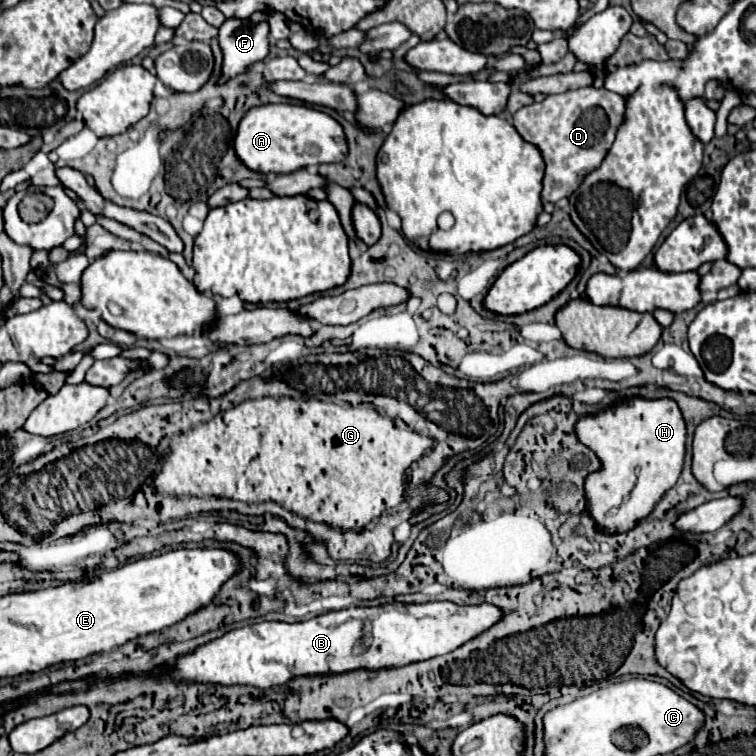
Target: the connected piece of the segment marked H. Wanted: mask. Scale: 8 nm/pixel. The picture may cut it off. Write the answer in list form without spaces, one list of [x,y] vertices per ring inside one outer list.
[[[629,399],[619,405],[609,407],[607,411],[585,417],[577,421],[575,433],[579,435],[579,441],[595,451],[595,455],[601,461],[599,471],[589,473],[585,479],[585,509],[589,517],[595,521],[597,531],[617,535],[631,531],[641,519],[645,519],[657,501],[677,483],[681,469],[683,469],[683,457],[685,457],[685,421],[683,415],[673,399]]]

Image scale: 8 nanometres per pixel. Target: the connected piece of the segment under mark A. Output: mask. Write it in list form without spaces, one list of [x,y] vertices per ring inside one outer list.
[[[291,103],[253,107],[239,123],[235,137],[239,159],[259,173],[293,173],[307,165],[339,163],[347,157],[343,127],[327,113]]]

